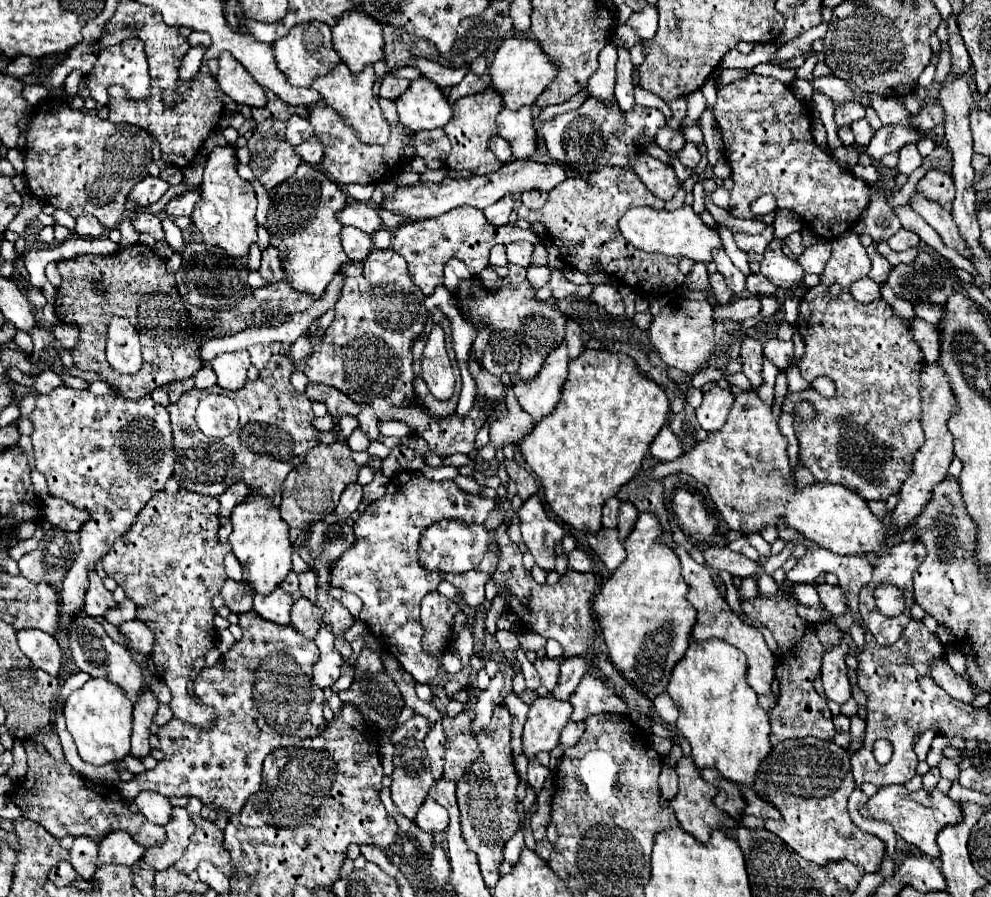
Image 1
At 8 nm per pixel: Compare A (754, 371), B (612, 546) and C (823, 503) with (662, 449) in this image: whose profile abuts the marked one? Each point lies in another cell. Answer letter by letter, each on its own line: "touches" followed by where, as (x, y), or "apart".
A: apart
B: apart
C: touches (675, 459)

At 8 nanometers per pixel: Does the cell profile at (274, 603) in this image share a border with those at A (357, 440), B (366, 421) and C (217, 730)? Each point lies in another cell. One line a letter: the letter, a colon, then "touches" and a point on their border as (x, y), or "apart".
A: apart
B: apart
C: touches (269, 619)

